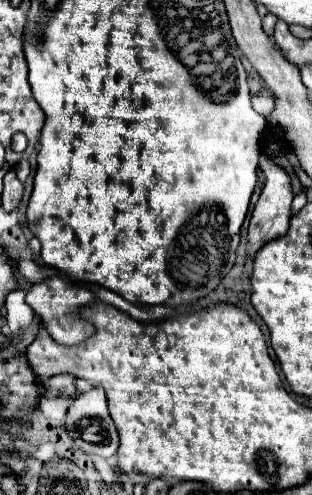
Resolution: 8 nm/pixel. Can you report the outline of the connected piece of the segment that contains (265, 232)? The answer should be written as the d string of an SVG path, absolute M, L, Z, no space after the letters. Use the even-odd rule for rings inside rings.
M260 154L260 170L266 178L264 182L264 188L262 188L262 194L258 198L258 204L252 212L252 218L250 218L250 230L248 230L248 242L250 242L250 248L248 248L248 256L252 258L256 254L258 248L262 248L266 242L278 238L278 236L284 236L288 232L288 224L290 224L290 216L292 216L292 210L290 210L290 204L292 204L292 198L294 198L294 192L292 192L292 186L290 186L290 174L280 168L268 154Z

